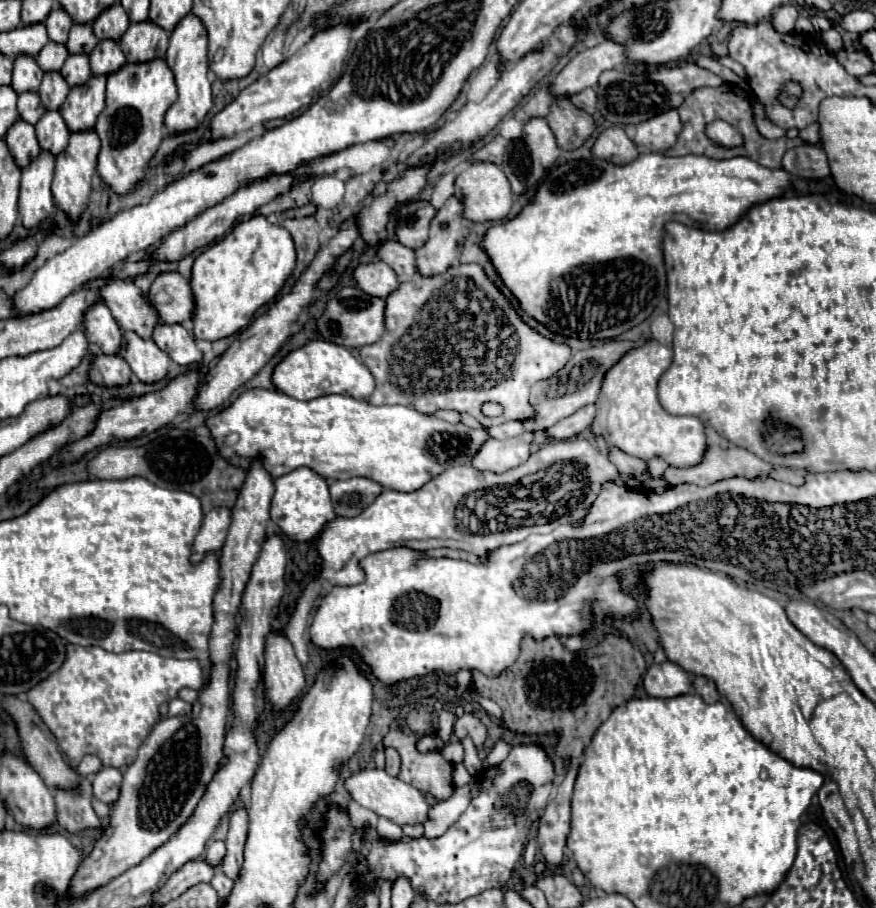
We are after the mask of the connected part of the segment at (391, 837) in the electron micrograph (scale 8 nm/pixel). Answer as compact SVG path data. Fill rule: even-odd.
M379 817L377 825L375 825L375 831L377 831L377 835L379 835L381 841L401 841L403 839L401 827L395 825L395 823L391 823L385 817Z

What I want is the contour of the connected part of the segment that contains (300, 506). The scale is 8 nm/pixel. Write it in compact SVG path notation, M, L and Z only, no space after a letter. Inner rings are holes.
M299 467L287 475L277 477L275 489L277 491L271 501L271 519L293 541L309 541L309 539L317 537L329 521L337 519L337 515L333 511L327 481L309 467Z

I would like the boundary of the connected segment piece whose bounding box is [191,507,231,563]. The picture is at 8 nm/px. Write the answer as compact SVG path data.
M227 507L211 509L203 519L199 535L195 537L191 559L197 563L203 559L203 555L207 551L219 551L225 543L229 525L231 525L231 509L227 509Z

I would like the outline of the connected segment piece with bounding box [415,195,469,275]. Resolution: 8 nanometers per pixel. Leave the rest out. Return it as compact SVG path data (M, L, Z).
M451 195L431 223L429 241L415 251L419 273L437 275L455 265L467 235L469 223L463 217L461 199Z

